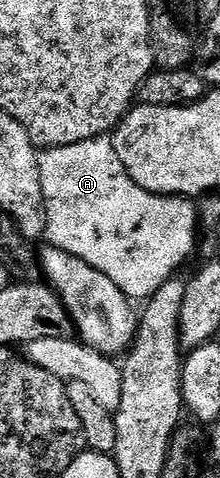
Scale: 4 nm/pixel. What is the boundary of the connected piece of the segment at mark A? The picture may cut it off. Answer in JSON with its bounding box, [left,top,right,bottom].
[41,135,200,302]

